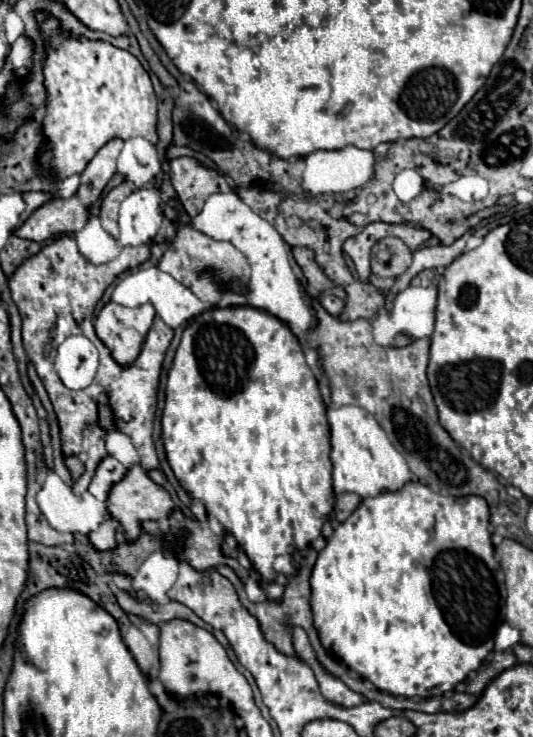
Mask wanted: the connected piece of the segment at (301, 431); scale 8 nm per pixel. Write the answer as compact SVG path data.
M230 306L230 308L214 308L212 312L202 312L190 322L190 326L182 334L182 342L176 350L172 368L168 372L166 406L162 414L162 442L164 442L168 464L172 472L176 474L176 478L180 480L186 494L196 498L200 504L204 504L206 512L214 516L226 528L226 532L238 540L252 568L260 574L264 582L274 582L278 574L292 576L298 572L304 558L302 552L312 544L312 540L316 540L322 534L322 524L330 516L334 506L330 430L326 422L326 406L322 402L318 382L306 364L302 346L280 318L252 306Z

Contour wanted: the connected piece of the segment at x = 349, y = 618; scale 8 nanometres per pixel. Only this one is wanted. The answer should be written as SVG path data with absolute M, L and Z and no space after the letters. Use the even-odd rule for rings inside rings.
M408 482L402 490L384 492L374 498L364 498L352 516L342 522L334 534L328 538L326 548L318 554L310 584L312 584L312 612L314 626L318 630L320 642L338 660L342 660L348 668L356 670L360 676L370 680L376 688L390 692L392 696L428 696L428 692L436 686L444 686L444 690L454 690L456 684L464 682L470 672L478 670L484 658L494 650L494 636L504 622L504 582L498 576L500 564L494 558L494 546L490 540L490 508L480 496L442 496L434 494L428 486L420 482Z

